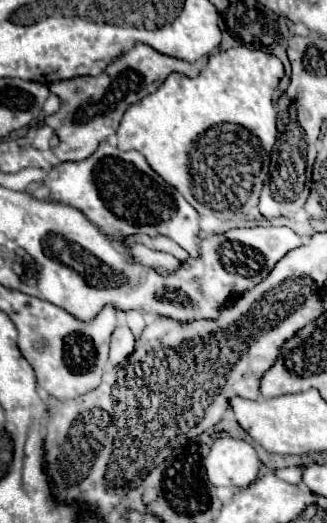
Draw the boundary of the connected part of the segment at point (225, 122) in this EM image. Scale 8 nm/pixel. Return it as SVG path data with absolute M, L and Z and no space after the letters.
M249 47L219 51L219 55L209 57L209 65L197 77L171 73L155 93L131 105L117 129L119 149L139 151L151 169L169 185L179 189L179 193L201 215L217 215L221 219L245 215L255 209L263 181L269 175L271 151L277 139L277 111L273 105L273 93L283 75L283 63L271 53Z

